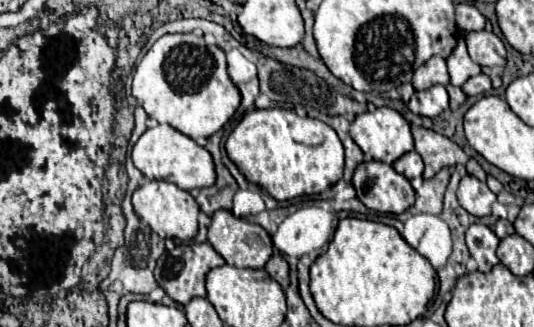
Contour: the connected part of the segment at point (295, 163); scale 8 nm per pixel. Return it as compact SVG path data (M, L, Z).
M254 109L230 133L228 157L240 173L264 187L276 201L300 195L316 195L340 181L344 173L344 149L336 131L312 117L298 117L288 109Z

